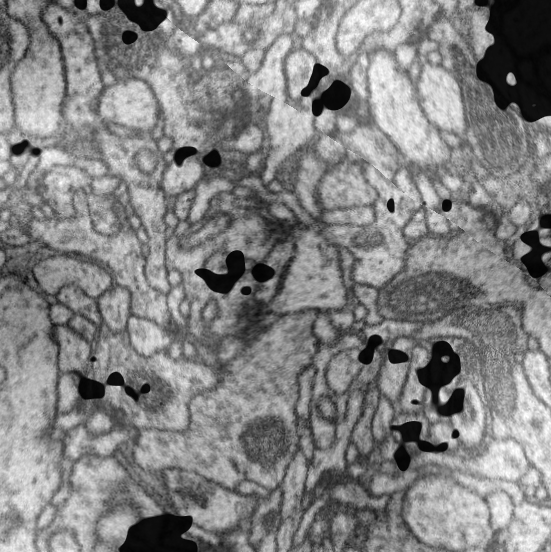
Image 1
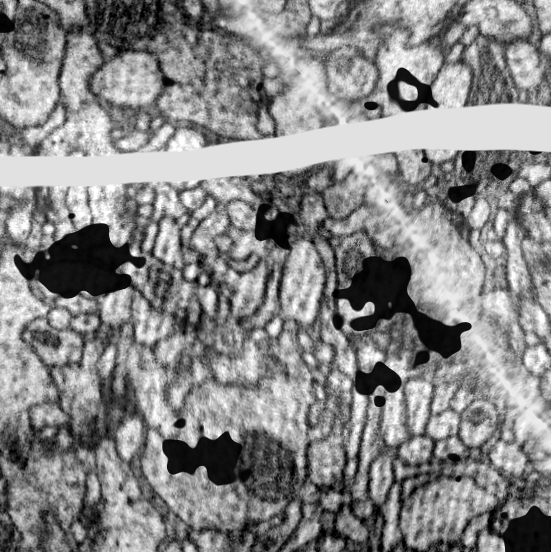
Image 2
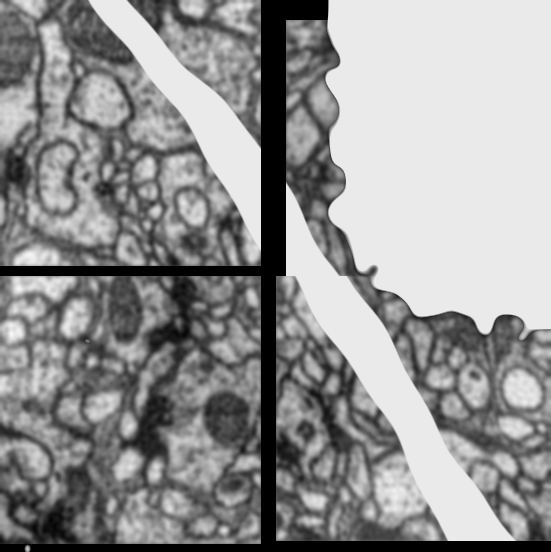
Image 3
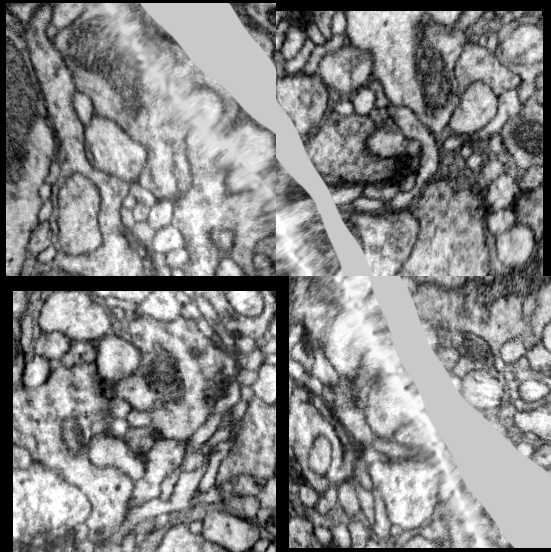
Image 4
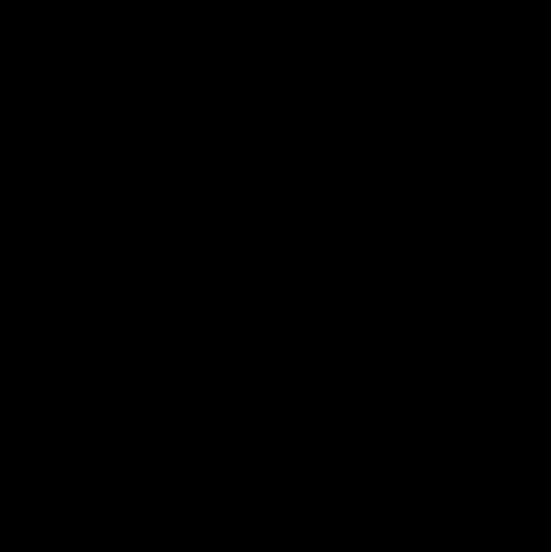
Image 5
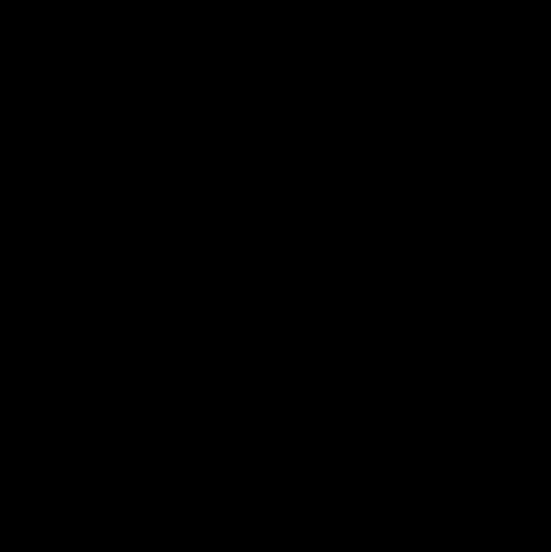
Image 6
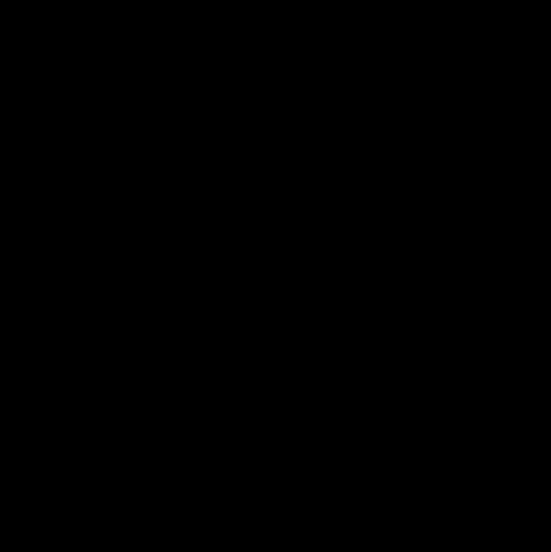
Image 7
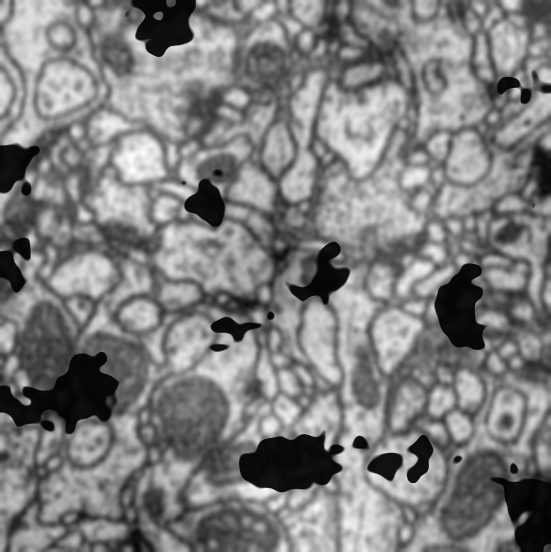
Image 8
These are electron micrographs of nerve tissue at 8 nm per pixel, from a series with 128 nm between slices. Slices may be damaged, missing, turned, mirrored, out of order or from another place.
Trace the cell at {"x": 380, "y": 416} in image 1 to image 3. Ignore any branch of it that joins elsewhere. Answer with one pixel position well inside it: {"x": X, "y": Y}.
{"x": 358, "y": 479}

